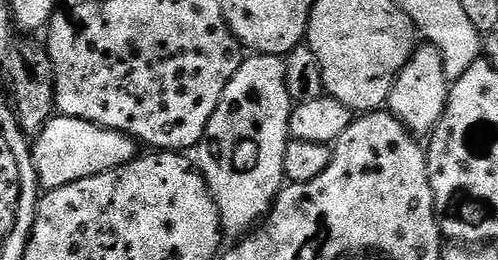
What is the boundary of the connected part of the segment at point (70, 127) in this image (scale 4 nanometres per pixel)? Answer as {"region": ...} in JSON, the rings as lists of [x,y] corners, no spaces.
{"region":[[[68,114],[52,116],[41,128],[39,134],[34,135],[31,146],[31,159],[39,177],[40,187],[44,191],[65,188],[65,184],[73,184],[77,180],[89,180],[89,176],[101,176],[105,172],[113,172],[125,164],[129,164],[137,156],[137,143],[128,134],[110,130],[104,126],[93,124],[89,120],[71,118]]]}

